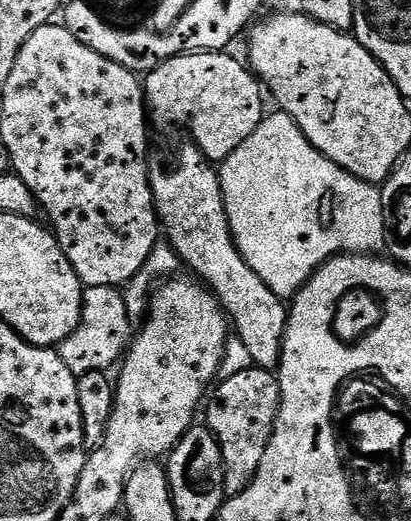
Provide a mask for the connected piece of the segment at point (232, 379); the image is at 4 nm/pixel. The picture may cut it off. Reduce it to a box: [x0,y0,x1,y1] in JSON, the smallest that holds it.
[205,365,279,493]

